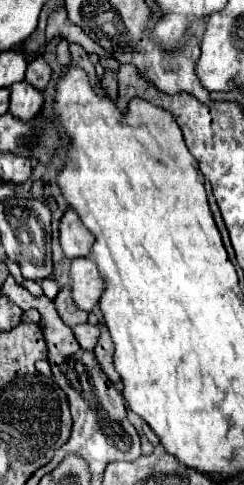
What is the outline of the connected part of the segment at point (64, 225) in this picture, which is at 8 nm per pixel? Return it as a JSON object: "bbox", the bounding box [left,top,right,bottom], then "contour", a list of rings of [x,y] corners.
{"bbox":[59,208,93,258],"contour":[[[67,208],[59,222],[59,242],[67,258],[87,256],[93,244],[93,234],[89,234],[87,228],[83,228],[79,216],[71,208]]]}

